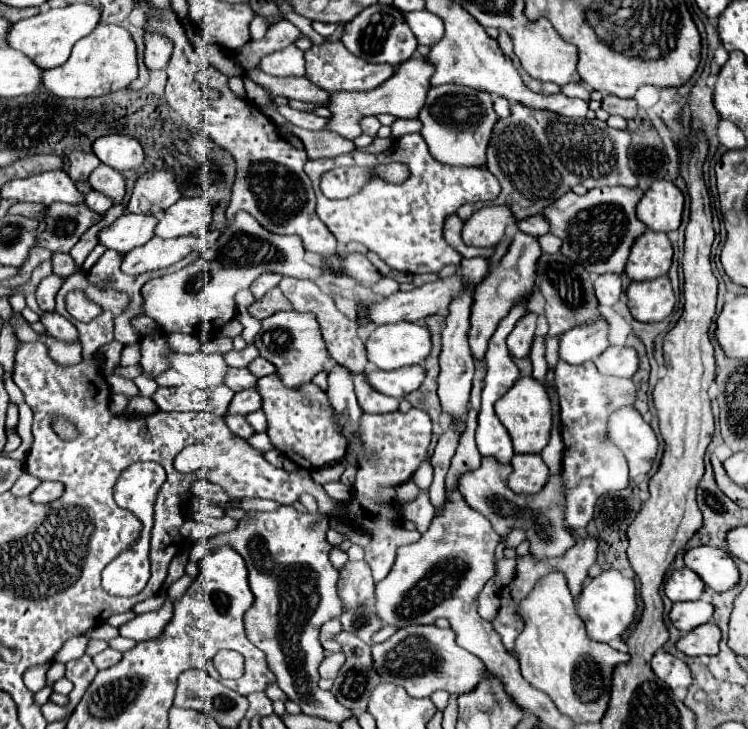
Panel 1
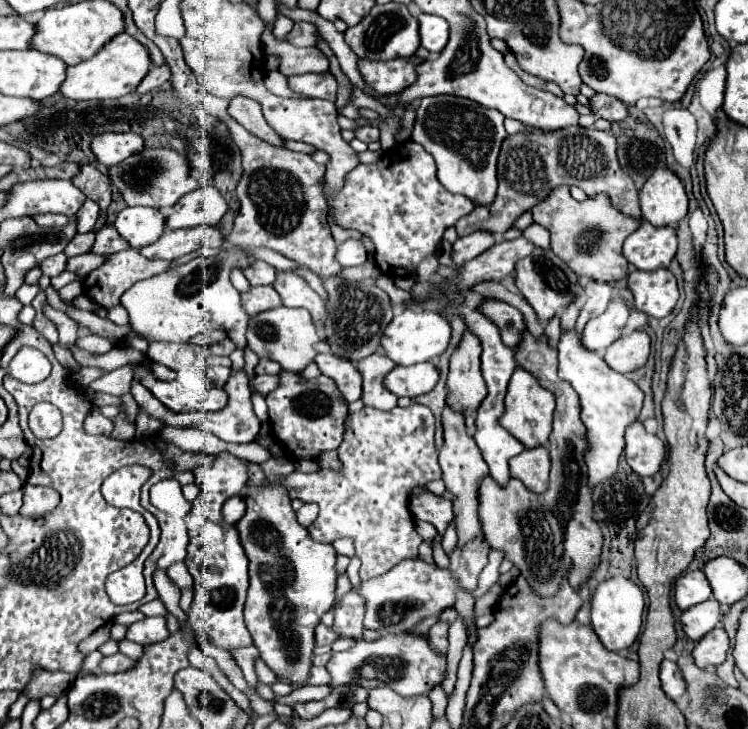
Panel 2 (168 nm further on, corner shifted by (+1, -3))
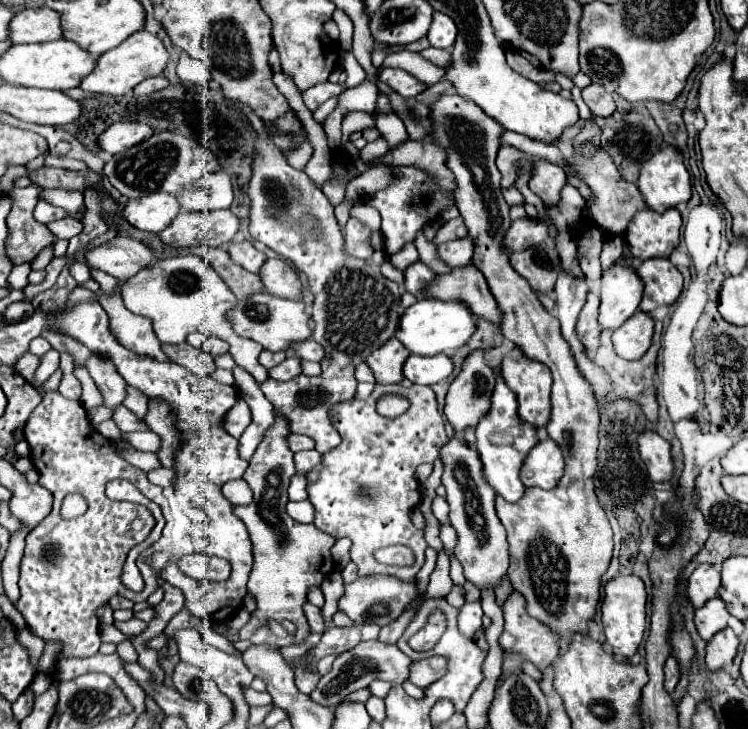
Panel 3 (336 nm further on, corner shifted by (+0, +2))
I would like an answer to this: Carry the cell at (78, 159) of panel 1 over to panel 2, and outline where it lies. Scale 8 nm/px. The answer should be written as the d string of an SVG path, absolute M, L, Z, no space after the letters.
M83 165L81 173L77 177L73 177L73 185L77 189L81 189L87 199L91 199L91 201L95 201L99 205L99 209L101 209L99 211L99 221L95 223L93 233L99 231L103 227L105 219L107 219L103 213L105 213L105 209L111 203L111 183L109 183L109 177L103 175L95 165Z

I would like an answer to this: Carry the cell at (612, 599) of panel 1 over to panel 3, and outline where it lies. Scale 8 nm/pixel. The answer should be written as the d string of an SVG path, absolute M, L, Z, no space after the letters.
M616 576L608 580L602 600L602 624L606 640L612 646L614 654L628 658L638 650L646 630L646 590L644 582L638 576Z

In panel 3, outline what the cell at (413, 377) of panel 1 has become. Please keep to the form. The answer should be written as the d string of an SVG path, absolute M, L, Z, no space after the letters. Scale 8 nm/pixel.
M446 354L436 356L410 356L404 362L404 378L408 378L412 384L424 384L432 386L436 382L446 380L454 370L452 360Z

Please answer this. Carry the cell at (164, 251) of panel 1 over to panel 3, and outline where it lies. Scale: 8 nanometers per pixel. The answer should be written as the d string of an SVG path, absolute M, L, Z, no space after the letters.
M230 210L186 212L178 214L172 224L158 236L166 246L222 246L238 230L238 218Z

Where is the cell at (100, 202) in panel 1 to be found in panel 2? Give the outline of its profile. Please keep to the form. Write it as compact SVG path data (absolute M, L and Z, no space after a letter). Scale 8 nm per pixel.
M85 201L85 205L79 209L79 213L75 213L75 221L77 221L77 233L87 233L93 229L95 221L99 215L99 205L95 201Z

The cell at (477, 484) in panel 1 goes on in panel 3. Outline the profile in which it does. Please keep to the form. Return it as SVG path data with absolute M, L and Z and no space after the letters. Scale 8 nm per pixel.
M442 94L430 104L430 140L446 150L446 166L454 174L456 206L468 224L474 240L472 264L478 268L498 306L504 312L502 334L514 342L524 356L546 364L552 372L552 418L546 426L550 438L562 450L566 468L558 486L548 492L528 488L524 496L512 504L496 496L496 512L508 532L510 568L508 576L528 602L528 612L550 626L570 642L572 634L588 634L588 620L594 618L600 600L600 578L612 558L612 528L594 494L594 472L598 452L600 418L592 400L592 388L576 370L568 342L560 334L558 320L546 312L528 282L516 274L500 242L510 228L508 210L500 188L500 172L494 164L502 144L504 128L472 104L456 94Z

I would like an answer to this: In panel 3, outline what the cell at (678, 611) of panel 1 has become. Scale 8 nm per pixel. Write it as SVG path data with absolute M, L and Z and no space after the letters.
M716 596L716 598L708 600L702 608L696 610L696 614L694 614L694 624L696 624L698 634L708 642L718 630L726 628L728 618L730 618L730 614L728 614L724 602Z

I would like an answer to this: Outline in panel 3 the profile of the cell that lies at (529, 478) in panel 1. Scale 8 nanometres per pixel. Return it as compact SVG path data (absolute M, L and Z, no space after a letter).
M545 427L539 428L538 436L540 441L526 456L520 480L524 486L538 486L544 490L552 490L564 470L564 458L560 448L554 440L550 440Z

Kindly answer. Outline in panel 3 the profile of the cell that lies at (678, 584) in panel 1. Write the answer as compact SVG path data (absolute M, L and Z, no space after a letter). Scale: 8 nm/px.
M700 564L688 578L688 598L694 608L714 598L720 588L720 572L710 564Z

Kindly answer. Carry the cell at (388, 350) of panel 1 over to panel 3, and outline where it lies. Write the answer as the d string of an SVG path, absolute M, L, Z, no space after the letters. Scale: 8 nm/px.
M418 300L402 314L396 330L396 338L410 350L410 354L434 356L434 354L452 354L456 348L466 344L472 332L474 332L474 316L468 312L464 304L440 302L440 300Z

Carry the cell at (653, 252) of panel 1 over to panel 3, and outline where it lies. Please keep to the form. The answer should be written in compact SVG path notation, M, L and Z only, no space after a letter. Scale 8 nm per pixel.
M676 208L656 214L640 210L626 228L626 242L634 258L668 258L680 242L682 218Z

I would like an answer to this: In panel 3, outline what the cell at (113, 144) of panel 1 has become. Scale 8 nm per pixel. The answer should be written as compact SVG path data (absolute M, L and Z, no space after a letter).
M116 122L110 128L106 128L100 138L98 144L104 152L108 154L116 154L116 152L124 152L136 144L140 144L142 140L146 140L148 136L152 136L154 130L148 128L146 124L136 124L136 122Z

